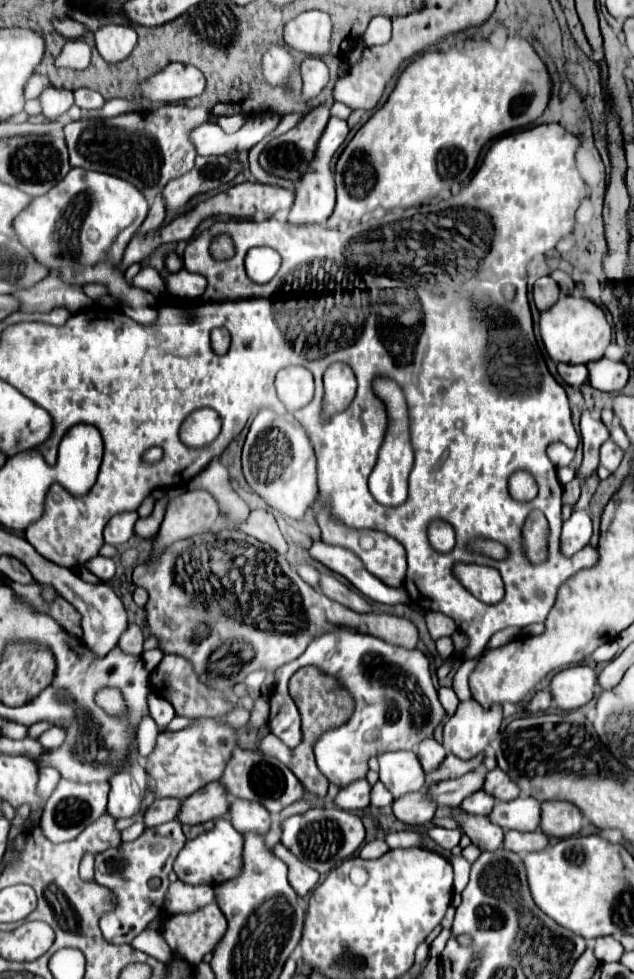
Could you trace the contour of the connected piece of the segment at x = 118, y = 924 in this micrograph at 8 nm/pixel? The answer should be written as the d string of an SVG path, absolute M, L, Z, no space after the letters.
M169 821L149 827L135 841L121 843L119 847L107 849L95 857L95 881L109 887L119 899L115 911L101 917L101 931L109 943L131 943L155 917L159 917L169 889L169 873L173 871L173 863L183 845L185 835L181 831L181 823Z

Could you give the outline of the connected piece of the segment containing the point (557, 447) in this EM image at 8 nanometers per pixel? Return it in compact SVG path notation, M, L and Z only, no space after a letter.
M551 443L551 445L547 447L547 455L549 455L549 459L551 459L557 467L563 467L563 465L569 465L569 463L571 463L575 451L569 449L569 447L563 445L563 443Z

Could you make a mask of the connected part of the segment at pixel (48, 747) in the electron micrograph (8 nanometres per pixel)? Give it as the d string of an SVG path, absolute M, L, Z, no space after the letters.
M51 727L49 731L45 731L41 737L39 737L39 743L43 745L45 751L53 751L53 749L59 749L63 743L65 743L65 729L61 727Z

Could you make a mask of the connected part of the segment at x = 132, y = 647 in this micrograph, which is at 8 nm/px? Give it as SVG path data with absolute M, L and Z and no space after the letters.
M129 625L127 631L121 635L119 639L119 647L125 651L125 653L133 653L133 655L141 655L143 653L143 631L139 625Z

